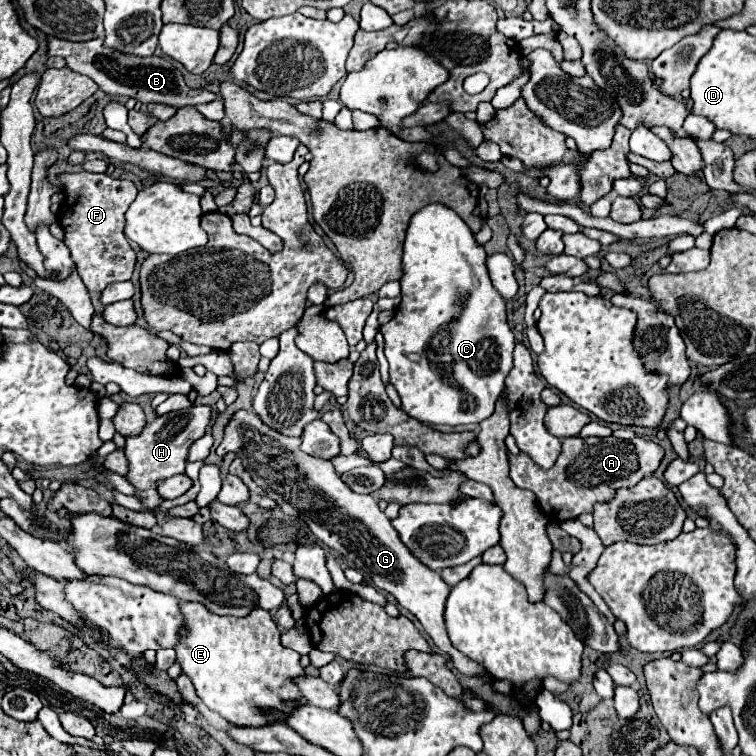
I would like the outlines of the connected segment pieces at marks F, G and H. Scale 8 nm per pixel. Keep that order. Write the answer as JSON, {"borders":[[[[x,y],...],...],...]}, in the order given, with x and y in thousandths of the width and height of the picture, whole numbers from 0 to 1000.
{"borders":[[[[81,230],[78,243],[86,254],[86,267],[78,278],[78,296],[86,304],[86,323],[99,344],[102,360],[118,386],[134,386],[147,373],[173,370],[179,357],[179,331],[171,325],[163,302],[165,280],[181,259],[181,246],[173,238],[155,238],[142,230]]],[[[316,542],[308,548],[306,558],[298,566],[298,579],[287,593],[290,603],[298,598],[311,598],[332,632],[351,646],[353,656],[358,656],[377,680],[398,685],[411,704],[435,725],[446,728],[454,738],[470,746],[472,754],[480,757],[483,765],[493,770],[496,778],[509,780],[522,788],[528,802],[541,807],[570,841],[575,854],[594,865],[602,884],[615,894],[647,894],[644,886],[610,865],[594,847],[589,831],[589,794],[597,783],[597,775],[586,770],[586,765],[557,746],[528,714],[528,706],[517,696],[517,688],[501,675],[499,661],[493,656],[470,653],[443,624],[440,614],[425,606],[406,603],[396,593],[398,579],[374,577],[358,566],[353,566],[343,550]]],[[[261,534],[261,537],[253,537],[247,542],[208,550],[205,558],[200,558],[200,561],[194,561],[194,566],[189,566],[187,577],[168,579],[168,590],[165,590],[165,603],[171,608],[168,635],[184,651],[189,651],[184,656],[187,656],[187,664],[192,669],[202,672],[202,669],[216,664],[216,659],[208,653],[208,646],[205,646],[208,635],[245,624],[247,595],[263,577],[269,577],[269,571],[274,571],[276,558],[279,558],[279,537]]]]}

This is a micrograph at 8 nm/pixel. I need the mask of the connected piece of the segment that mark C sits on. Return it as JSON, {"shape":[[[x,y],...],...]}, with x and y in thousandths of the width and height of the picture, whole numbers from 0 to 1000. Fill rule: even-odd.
{"shape":[[[567,270],[565,275],[557,275],[557,280],[552,280],[544,294],[541,294],[541,304],[538,304],[538,317],[536,317],[536,336],[533,336],[533,368],[530,368],[530,402],[522,410],[520,423],[515,423],[512,429],[507,429],[501,437],[509,447],[509,471],[515,476],[515,495],[517,495],[517,508],[522,511],[533,542],[552,553],[554,558],[573,558],[573,561],[586,561],[586,563],[620,563],[620,561],[634,561],[642,553],[647,553],[652,548],[655,532],[663,524],[665,513],[668,513],[668,500],[676,489],[679,481],[679,460],[681,460],[681,447],[671,425],[671,402],[665,397],[665,392],[652,381],[644,352],[642,352],[642,328],[634,325],[628,320],[626,307],[618,302],[618,296],[594,275],[589,275],[586,270]],[[538,466],[549,466],[554,468],[554,476],[546,479],[541,476],[536,468]]]}

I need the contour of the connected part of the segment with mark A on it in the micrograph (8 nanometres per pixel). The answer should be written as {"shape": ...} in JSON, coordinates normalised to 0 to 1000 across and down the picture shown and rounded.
{"shape":[[[745,579],[742,582],[742,601],[731,619],[718,622],[713,619],[702,603],[694,598],[687,598],[684,603],[673,598],[673,614],[676,614],[676,635],[687,646],[702,648],[716,675],[737,690],[763,685],[771,677],[784,677],[787,664],[792,661],[808,661],[808,656],[829,643],[840,643],[853,630],[861,630],[874,608],[877,608],[877,593],[866,585],[837,579],[837,582],[819,582],[819,579]]]}

